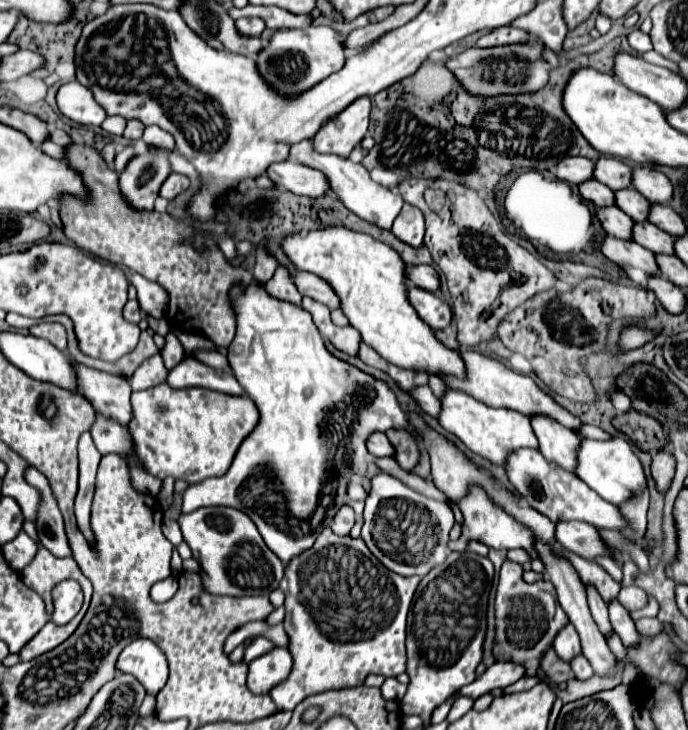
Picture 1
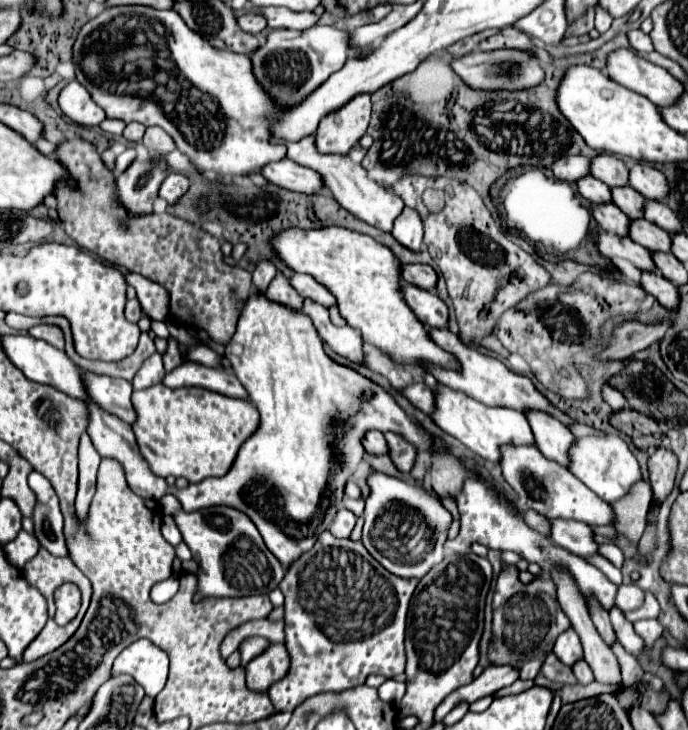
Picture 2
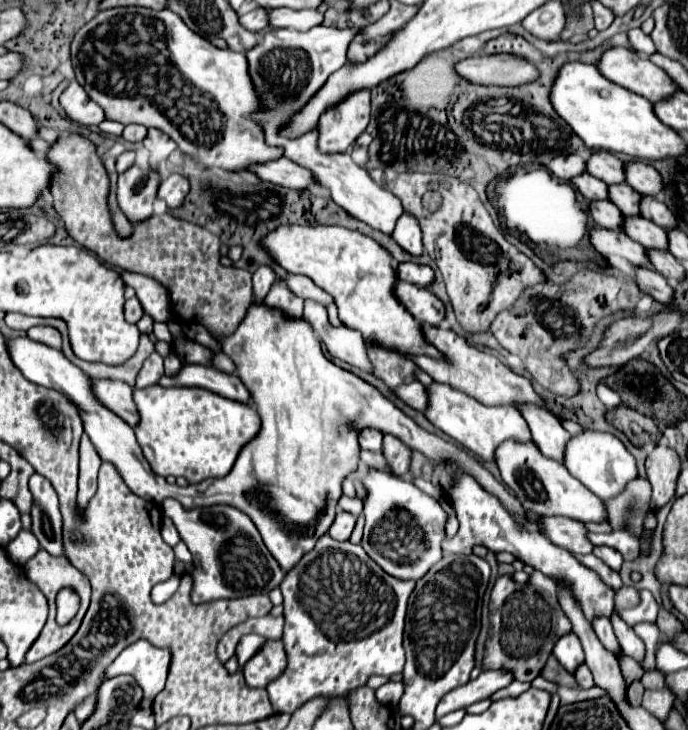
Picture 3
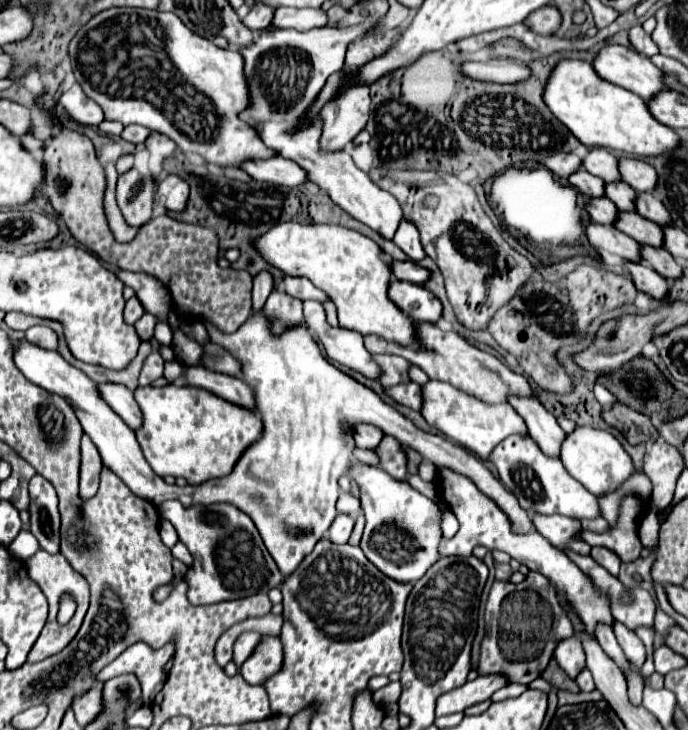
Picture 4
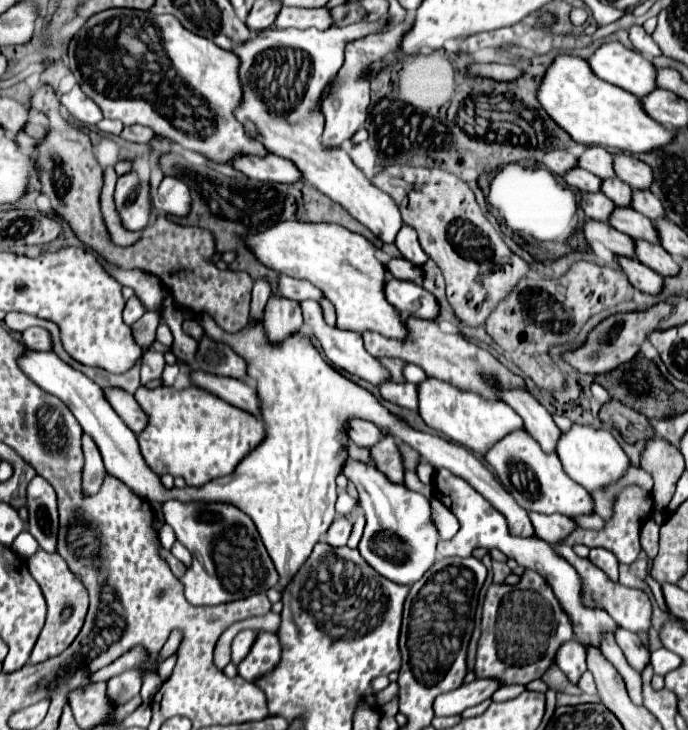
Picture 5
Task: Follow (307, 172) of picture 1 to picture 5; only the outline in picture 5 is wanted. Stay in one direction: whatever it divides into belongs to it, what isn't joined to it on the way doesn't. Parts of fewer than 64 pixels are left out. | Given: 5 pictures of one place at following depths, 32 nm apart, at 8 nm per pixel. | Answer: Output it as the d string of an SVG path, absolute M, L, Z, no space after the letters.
M240 156L232 162L236 170L246 174L252 180L262 182L276 182L276 184L296 184L302 180L302 174L298 168L294 168L294 162L280 158L280 156Z

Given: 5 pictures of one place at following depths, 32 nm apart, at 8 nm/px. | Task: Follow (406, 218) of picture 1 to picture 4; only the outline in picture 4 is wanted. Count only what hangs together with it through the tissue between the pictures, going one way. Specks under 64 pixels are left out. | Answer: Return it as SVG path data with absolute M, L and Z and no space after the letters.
M402 218L402 224L398 226L398 232L394 234L394 242L414 262L418 262L426 256L422 242L420 242L420 236L418 236L418 228L414 228L414 224L410 224L406 218Z

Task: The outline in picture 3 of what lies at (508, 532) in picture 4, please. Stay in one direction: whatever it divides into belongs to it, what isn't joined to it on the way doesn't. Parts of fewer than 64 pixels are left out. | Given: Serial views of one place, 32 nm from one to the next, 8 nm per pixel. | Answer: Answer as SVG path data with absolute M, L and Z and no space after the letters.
M458 476L456 486L448 496L456 508L460 530L452 540L444 540L442 544L444 552L470 554L472 546L476 544L482 544L494 552L502 552L502 550L510 552L518 560L540 570L542 574L552 576L556 580L566 580L572 586L574 596L582 604L582 610L588 620L600 614L602 616L612 614L614 594L616 594L614 588L602 584L602 580L598 580L598 574L590 572L590 568L586 568L584 564L578 564L578 560L568 550L550 544L550 540L546 540L546 536L542 536L542 532L538 532L536 528L532 532L528 528L518 528L518 524L514 524L514 516L510 516L510 512L506 512L506 508L502 508L502 504L498 504L498 500L494 500L494 496L490 496L490 492L486 492L472 476Z

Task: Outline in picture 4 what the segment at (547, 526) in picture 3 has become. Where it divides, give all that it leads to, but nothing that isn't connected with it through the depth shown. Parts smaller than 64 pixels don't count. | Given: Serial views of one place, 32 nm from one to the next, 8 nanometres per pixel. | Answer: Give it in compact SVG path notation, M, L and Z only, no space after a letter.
M534 514L532 522L536 530L556 548L570 548L576 554L588 554L590 546L584 544L584 540L578 540L578 532L582 532L582 524L574 518L566 516L542 516Z

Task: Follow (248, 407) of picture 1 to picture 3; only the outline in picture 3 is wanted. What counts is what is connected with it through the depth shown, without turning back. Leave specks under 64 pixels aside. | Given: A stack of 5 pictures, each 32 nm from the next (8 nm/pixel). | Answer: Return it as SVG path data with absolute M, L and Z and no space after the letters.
M150 386L134 390L140 422L134 426L138 444L158 476L184 476L190 484L220 478L232 470L240 448L260 430L260 416L250 404L218 396L204 388Z

